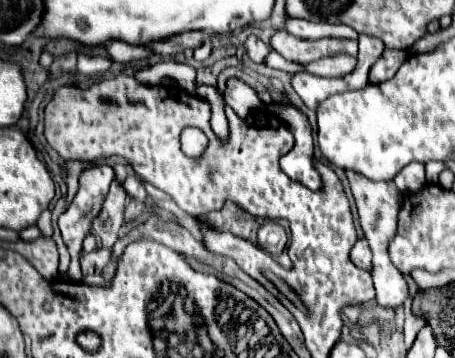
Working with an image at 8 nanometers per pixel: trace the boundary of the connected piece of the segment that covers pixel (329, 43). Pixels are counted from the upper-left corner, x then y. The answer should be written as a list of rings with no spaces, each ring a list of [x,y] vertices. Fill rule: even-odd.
[[[278,30],[270,42],[286,60],[296,64],[310,64],[314,60],[332,56],[332,54],[350,54],[358,56],[358,42],[356,40],[338,40],[338,38],[322,38],[322,40],[302,40],[284,30]]]

